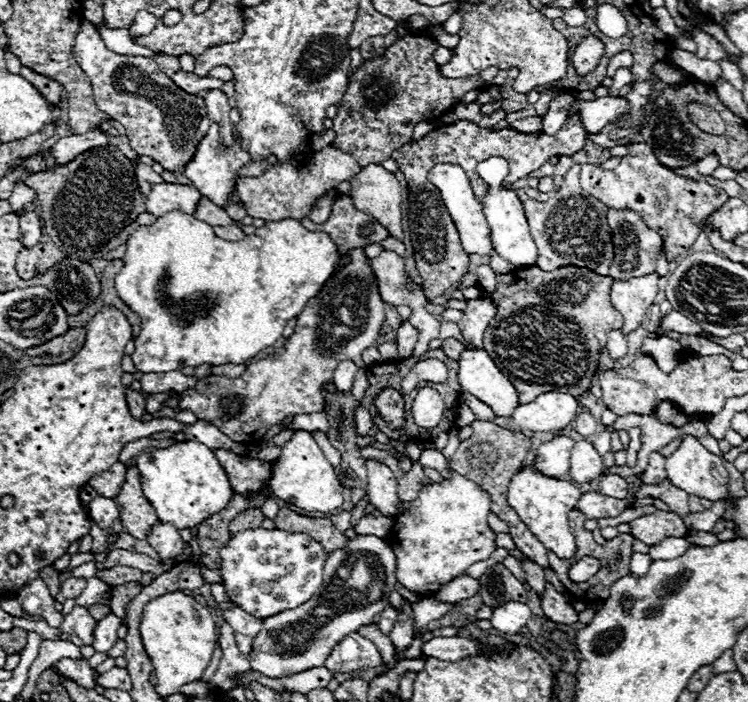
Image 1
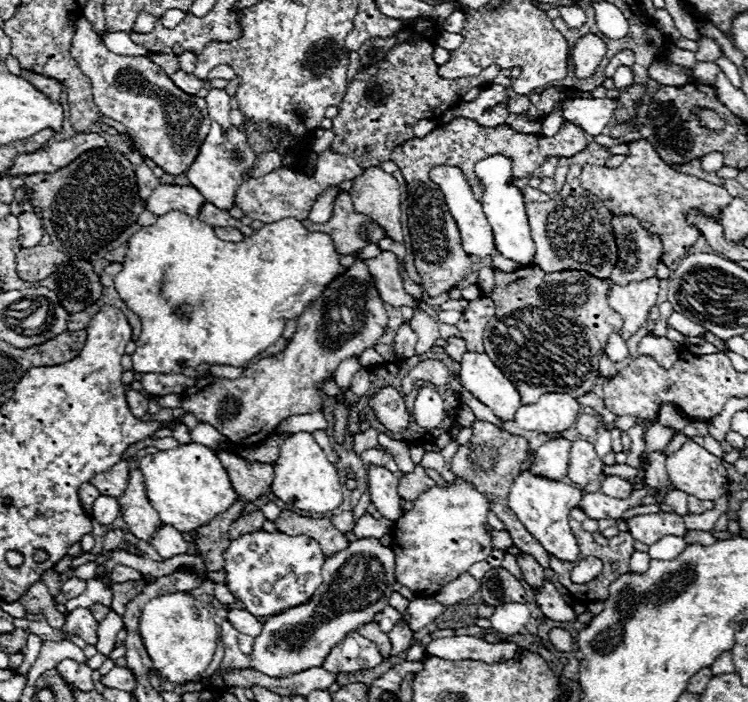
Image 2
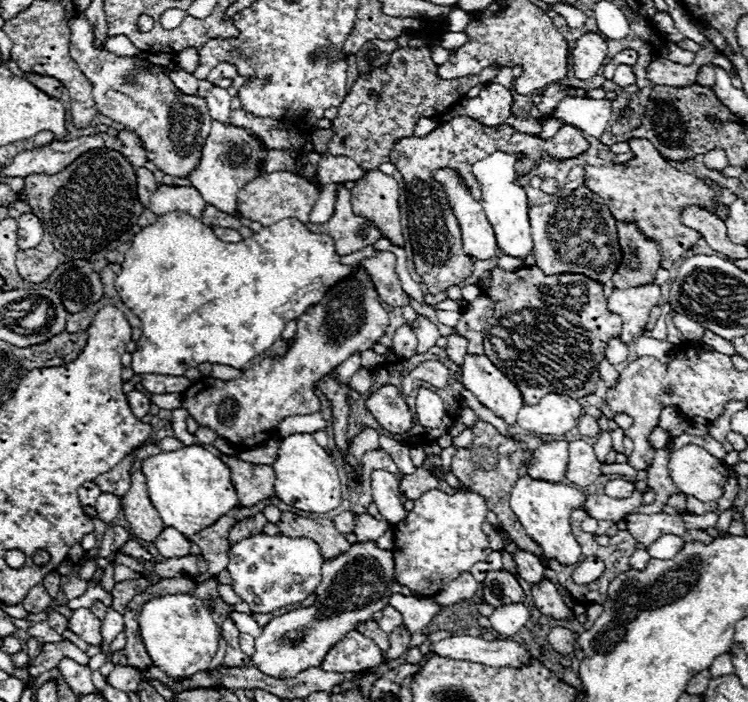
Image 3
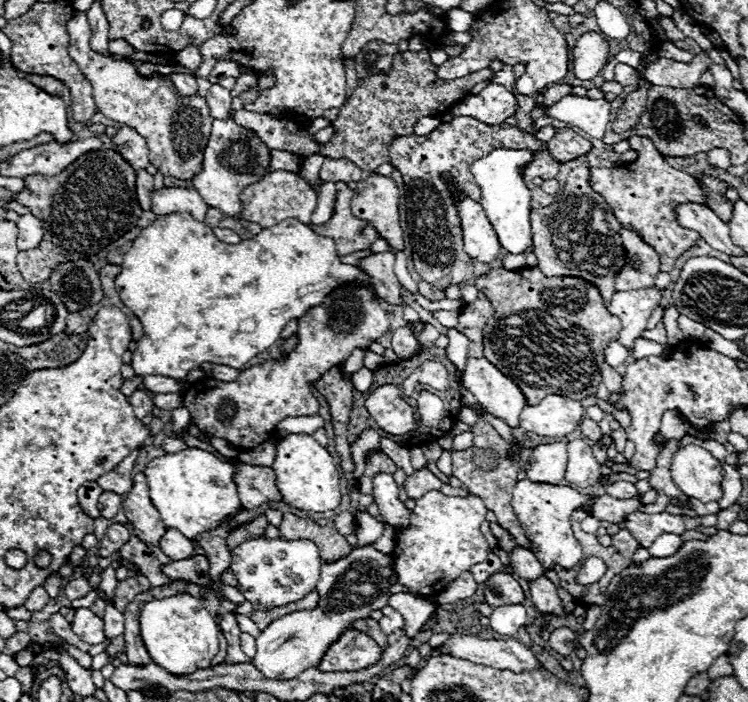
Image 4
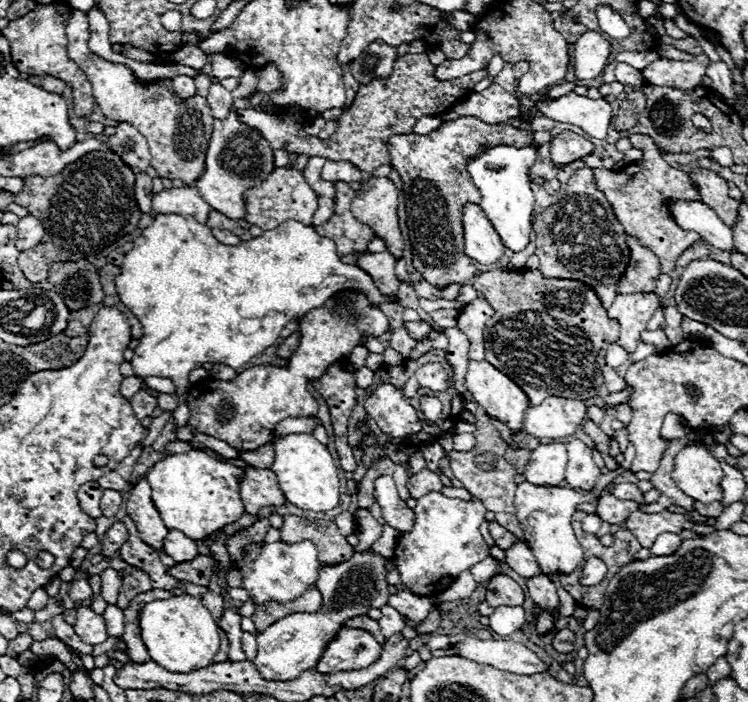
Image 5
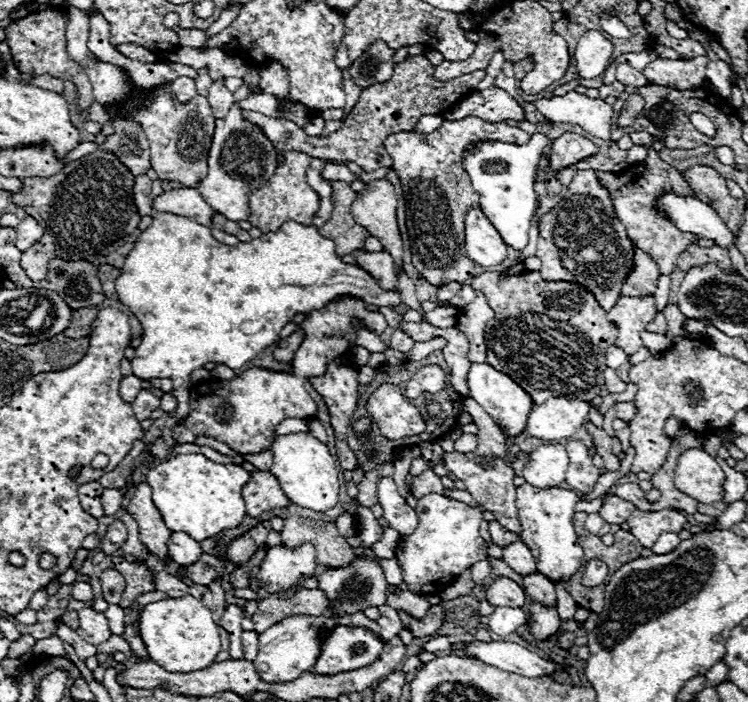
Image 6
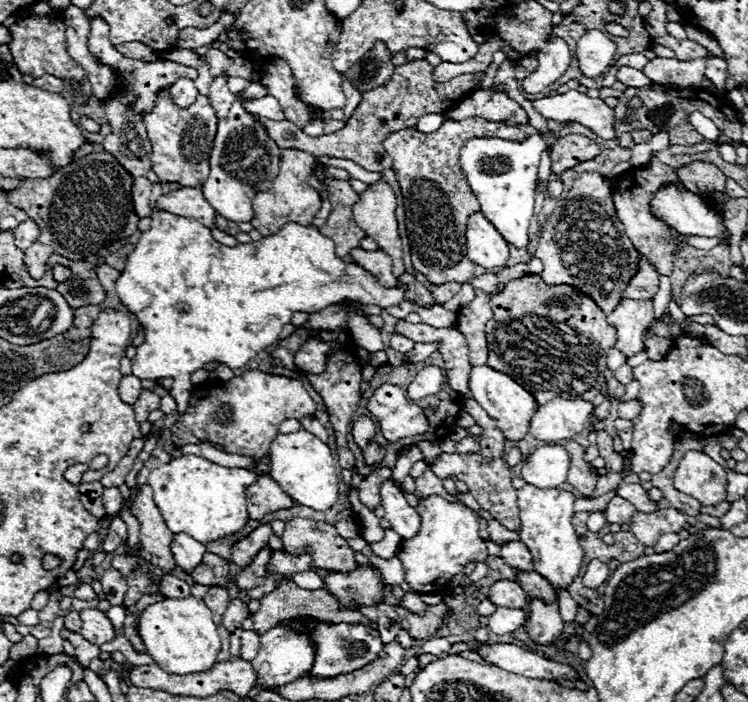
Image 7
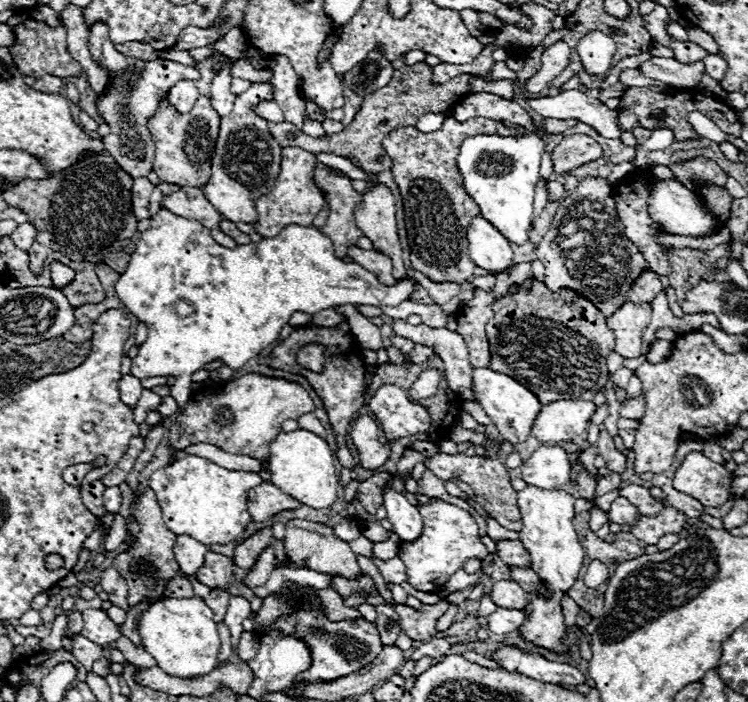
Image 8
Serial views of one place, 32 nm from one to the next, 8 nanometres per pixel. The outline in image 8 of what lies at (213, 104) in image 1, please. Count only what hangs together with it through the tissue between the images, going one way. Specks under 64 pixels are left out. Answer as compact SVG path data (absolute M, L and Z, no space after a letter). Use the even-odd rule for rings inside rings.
M224 58L224 66L214 76L212 88L210 88L210 94L208 94L210 96L210 102L212 102L212 108L220 116L230 114L232 108L234 108L234 100L236 100L236 94L230 92L230 82L232 82L230 64L236 64L236 58Z

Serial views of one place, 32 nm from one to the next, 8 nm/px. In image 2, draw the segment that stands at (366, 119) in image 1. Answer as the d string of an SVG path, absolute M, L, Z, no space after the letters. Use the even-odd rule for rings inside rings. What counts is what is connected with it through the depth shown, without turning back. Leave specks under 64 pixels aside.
M430 42L418 44L398 44L392 48L384 62L360 70L354 82L348 86L344 100L338 106L338 116L334 118L334 142L332 152L344 152L346 156L358 160L366 170L370 166L380 166L390 160L390 152L412 138L412 128L420 118L440 118L450 106L454 106L462 96L474 86L490 84L500 72L498 66L482 70L478 76L462 80L442 80L438 76L438 64L432 60L434 46Z

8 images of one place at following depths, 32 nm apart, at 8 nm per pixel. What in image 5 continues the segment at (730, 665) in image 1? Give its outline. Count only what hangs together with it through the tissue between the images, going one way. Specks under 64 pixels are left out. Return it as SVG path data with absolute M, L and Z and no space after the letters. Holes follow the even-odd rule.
M724 656L718 658L716 664L714 664L712 668L708 668L706 676L708 676L708 682L710 682L710 684L714 684L714 682L718 682L718 680L722 680L722 678L728 678L728 676L730 676L730 664L726 662L726 658L724 658Z

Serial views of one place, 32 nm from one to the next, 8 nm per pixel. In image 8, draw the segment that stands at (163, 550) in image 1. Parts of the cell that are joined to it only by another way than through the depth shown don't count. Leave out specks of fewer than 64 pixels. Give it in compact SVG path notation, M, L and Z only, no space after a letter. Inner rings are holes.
M178 536L174 546L174 556L186 576L196 576L198 568L202 568L204 556L208 548L204 544L198 544L198 540L190 536Z

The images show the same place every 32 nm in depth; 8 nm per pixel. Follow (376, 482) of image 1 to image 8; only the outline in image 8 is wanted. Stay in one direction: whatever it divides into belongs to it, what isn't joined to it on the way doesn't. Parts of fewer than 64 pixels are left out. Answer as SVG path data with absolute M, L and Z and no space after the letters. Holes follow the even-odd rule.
M386 488L382 492L384 496L384 508L388 512L388 520L394 526L394 532L398 534L398 538L402 542L414 542L418 540L418 536L422 536L422 528L424 528L424 520L422 514L418 512L418 506L412 506L404 494L398 494L390 488Z

